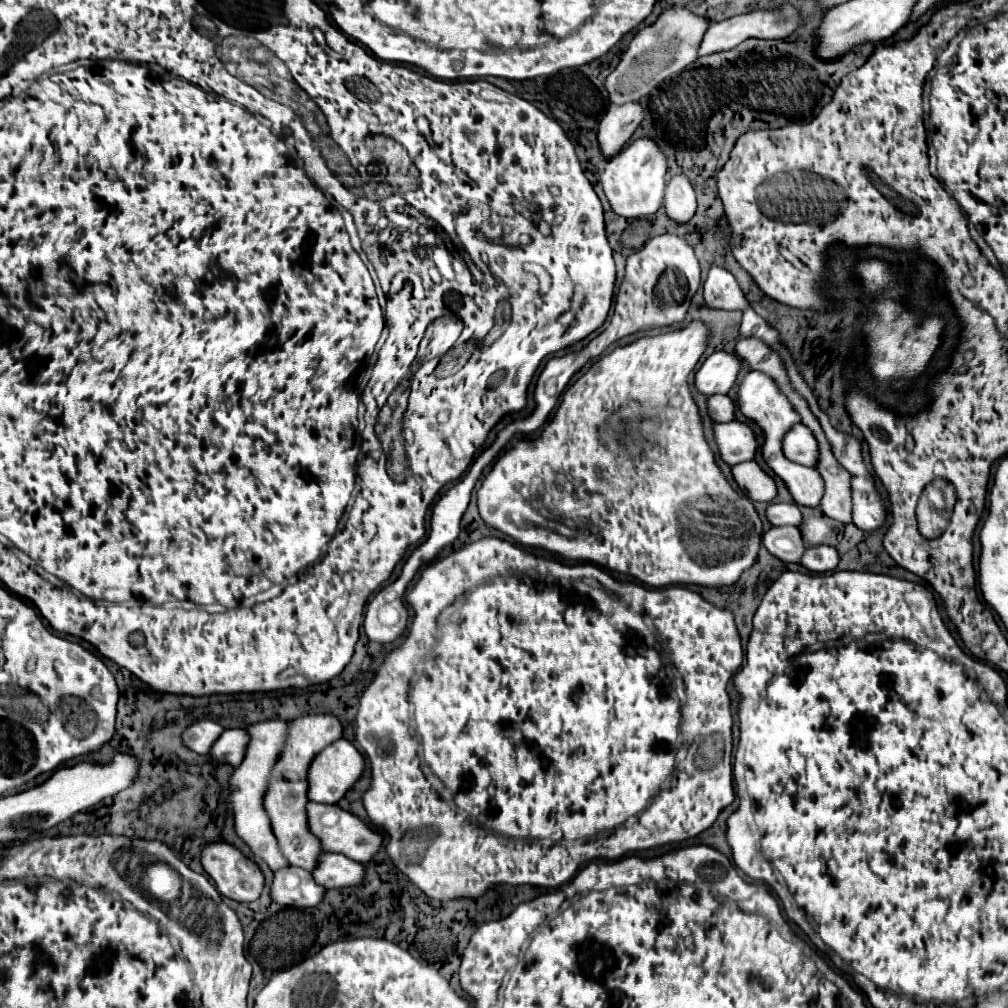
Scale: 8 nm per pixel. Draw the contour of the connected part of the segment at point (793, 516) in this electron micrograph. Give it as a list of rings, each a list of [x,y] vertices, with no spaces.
[[[770,503],[766,507],[766,519],[772,525],[800,525],[802,515],[794,503]]]

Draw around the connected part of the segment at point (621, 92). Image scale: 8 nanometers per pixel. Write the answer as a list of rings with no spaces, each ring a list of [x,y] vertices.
[[[674,7],[666,9],[652,27],[638,31],[618,67],[604,81],[610,103],[624,105],[630,101],[640,101],[660,81],[672,73],[680,73],[696,59],[696,43],[700,43],[700,37],[704,37],[704,29],[708,29],[708,25],[710,23],[706,19],[690,13],[686,7]]]

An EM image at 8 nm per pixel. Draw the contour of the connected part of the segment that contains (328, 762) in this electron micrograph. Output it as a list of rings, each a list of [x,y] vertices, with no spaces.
[[[340,739],[340,741],[330,743],[312,759],[312,763],[306,771],[308,799],[314,803],[328,803],[328,805],[338,803],[346,795],[346,791],[358,781],[362,771],[364,771],[364,759],[350,741]]]

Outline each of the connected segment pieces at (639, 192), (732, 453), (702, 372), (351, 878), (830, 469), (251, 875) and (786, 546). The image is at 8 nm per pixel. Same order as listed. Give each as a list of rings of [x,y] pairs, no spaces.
[[[644,137],[632,141],[626,149],[608,161],[604,173],[600,175],[600,183],[616,215],[626,219],[642,219],[646,215],[654,215],[660,209],[666,187],[664,175],[666,157],[660,153],[660,149],[656,149],[656,141]]]
[[[730,421],[714,423],[714,441],[720,453],[720,459],[728,465],[738,465],[750,461],[756,453],[756,437],[750,425]]]
[[[716,351],[696,371],[694,387],[702,395],[728,393],[738,377],[738,371],[740,371],[740,361],[736,355],[730,355],[726,351]]]
[[[320,853],[312,877],[326,889],[354,887],[364,881],[364,865],[338,853]]]
[[[812,431],[818,443],[818,463],[816,471],[820,473],[824,481],[824,495],[820,499],[820,509],[826,517],[840,521],[840,523],[850,523],[852,521],[852,505],[850,505],[850,489],[848,489],[848,473],[840,469],[838,461],[832,457],[830,445],[824,437],[822,431],[816,433]]]
[[[208,843],[202,847],[200,863],[224,897],[246,903],[260,897],[264,885],[262,871],[236,847],[228,843]]]
[[[770,527],[762,537],[762,545],[784,563],[798,563],[804,553],[798,527]]]

